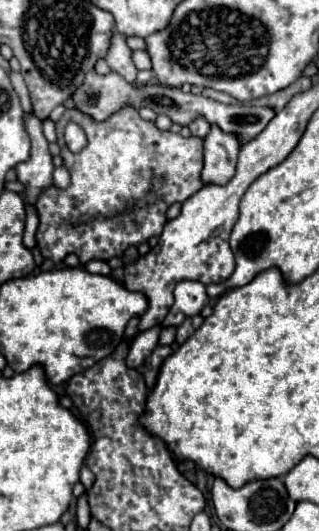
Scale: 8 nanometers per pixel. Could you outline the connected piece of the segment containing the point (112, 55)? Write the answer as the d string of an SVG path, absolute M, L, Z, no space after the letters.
M114 33L110 37L110 47L106 53L106 63L110 65L110 69L118 75L122 75L128 83L136 81L136 73L138 69L134 67L132 61L132 49L126 45L126 37L122 37L120 33Z

